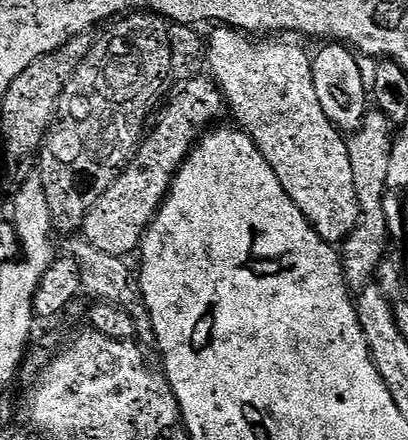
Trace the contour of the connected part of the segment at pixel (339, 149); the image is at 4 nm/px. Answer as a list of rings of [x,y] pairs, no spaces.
[[[225,26],[213,30],[208,36],[208,72],[222,89],[229,115],[231,112],[238,119],[235,120],[237,127],[252,137],[292,202],[296,202],[320,238],[345,241],[358,224],[358,195],[352,182],[347,137],[324,114],[324,106],[320,106],[320,97],[316,94],[311,53],[306,53],[298,44],[285,44],[282,38],[255,38],[251,33]]]

